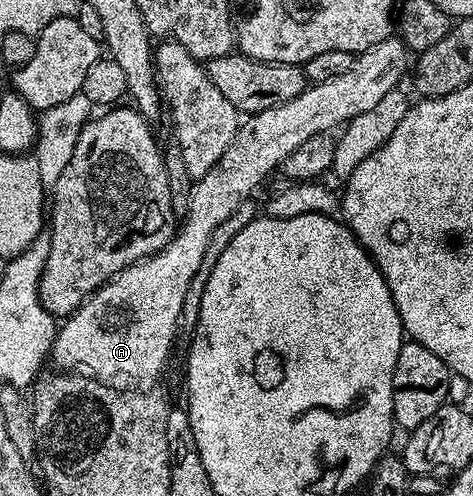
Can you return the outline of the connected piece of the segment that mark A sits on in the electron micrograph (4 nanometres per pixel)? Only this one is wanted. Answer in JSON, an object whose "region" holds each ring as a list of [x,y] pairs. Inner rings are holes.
{"region":[[[391,35],[386,37],[376,47],[357,54],[352,68],[345,75],[335,75],[333,79],[324,79],[307,84],[306,90],[296,99],[288,99],[288,103],[278,105],[268,111],[251,113],[239,124],[238,133],[228,143],[228,151],[220,155],[220,159],[202,177],[193,182],[191,191],[191,205],[185,217],[181,218],[172,240],[158,253],[145,257],[134,265],[120,271],[110,281],[104,282],[94,293],[83,301],[79,309],[75,309],[69,317],[57,326],[57,333],[52,348],[52,360],[62,371],[77,371],[89,375],[99,381],[118,383],[121,377],[131,377],[134,381],[154,381],[166,369],[170,361],[170,352],[174,349],[174,336],[180,332],[179,321],[184,295],[192,277],[203,262],[204,251],[207,250],[209,236],[216,227],[228,216],[232,215],[236,207],[244,199],[248,199],[255,192],[253,190],[269,175],[277,170],[296,147],[300,147],[312,135],[330,133],[345,126],[356,115],[364,115],[364,111],[376,107],[384,95],[388,95],[403,83],[402,76],[407,76],[408,66],[411,64],[412,54],[403,43],[401,37]]]}

